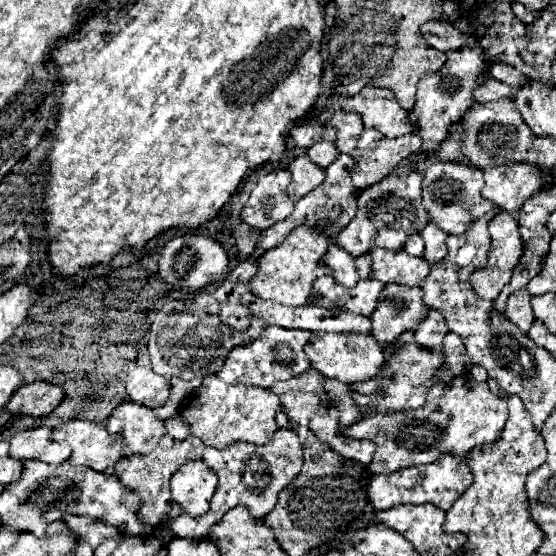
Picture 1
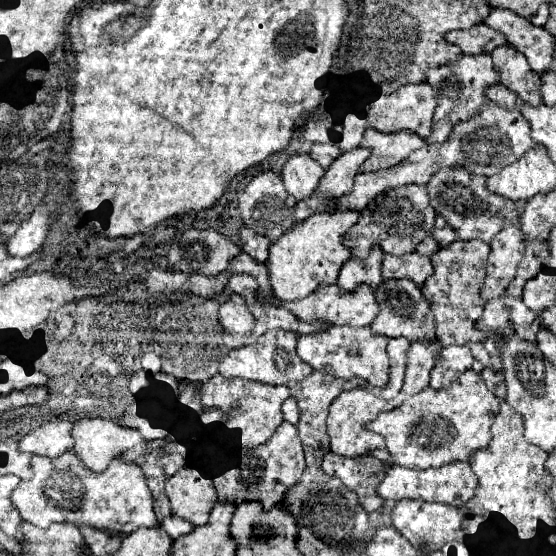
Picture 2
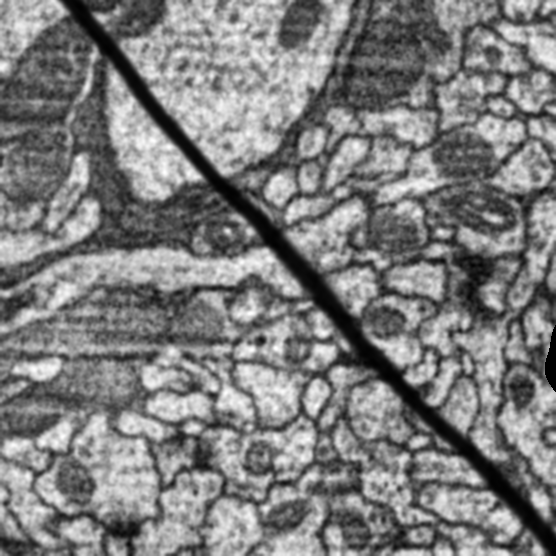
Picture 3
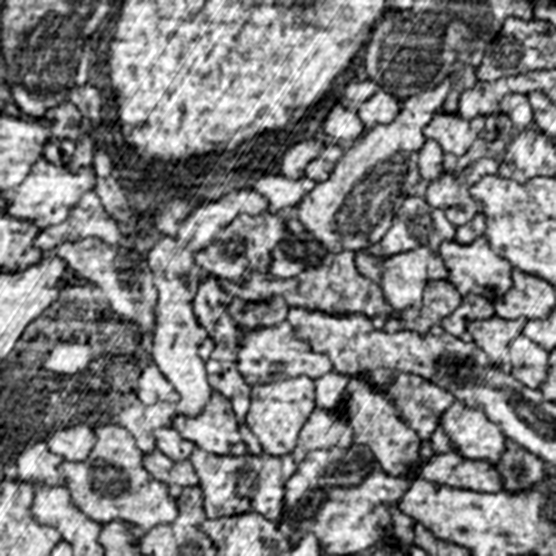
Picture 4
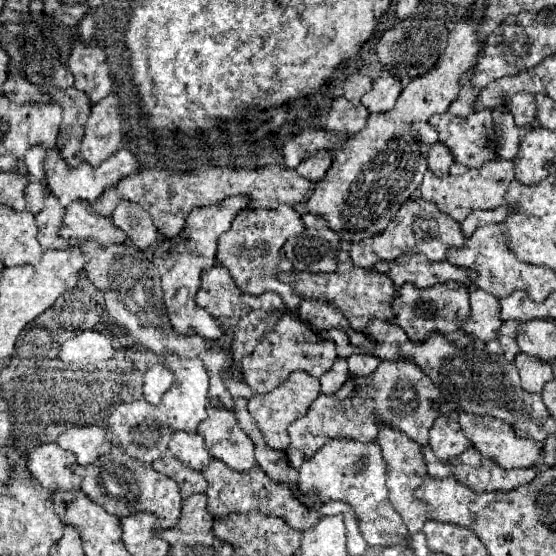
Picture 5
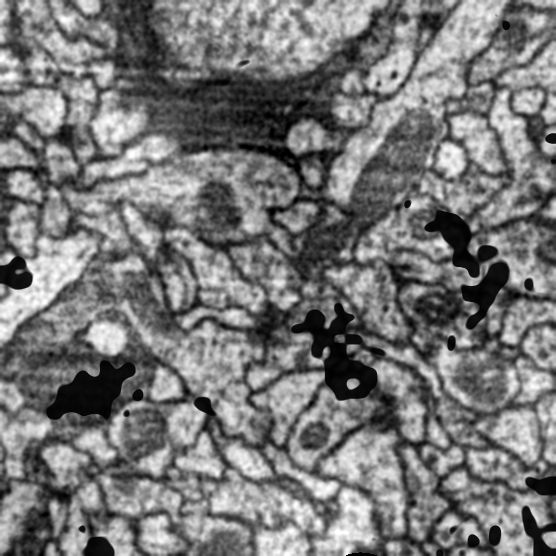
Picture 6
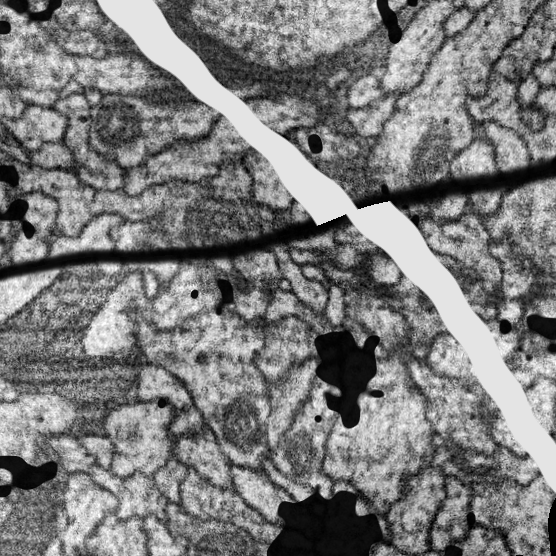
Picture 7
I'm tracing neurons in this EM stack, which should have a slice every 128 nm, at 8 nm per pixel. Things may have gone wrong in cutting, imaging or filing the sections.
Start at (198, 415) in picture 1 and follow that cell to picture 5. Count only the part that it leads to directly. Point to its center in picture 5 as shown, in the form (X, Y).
(275, 412)

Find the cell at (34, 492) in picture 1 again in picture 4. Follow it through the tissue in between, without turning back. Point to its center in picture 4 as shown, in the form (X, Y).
(111, 485)

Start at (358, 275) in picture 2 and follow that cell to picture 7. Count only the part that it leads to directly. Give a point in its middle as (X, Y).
(467, 242)

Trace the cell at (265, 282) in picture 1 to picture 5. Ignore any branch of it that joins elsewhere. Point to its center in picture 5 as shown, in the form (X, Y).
(375, 174)

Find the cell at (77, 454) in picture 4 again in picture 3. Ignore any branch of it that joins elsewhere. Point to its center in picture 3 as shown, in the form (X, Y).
(56, 439)

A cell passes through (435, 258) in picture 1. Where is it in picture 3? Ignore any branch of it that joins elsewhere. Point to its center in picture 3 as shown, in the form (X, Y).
(442, 233)

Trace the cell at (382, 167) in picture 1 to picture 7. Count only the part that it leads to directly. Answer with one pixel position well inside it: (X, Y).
(476, 168)

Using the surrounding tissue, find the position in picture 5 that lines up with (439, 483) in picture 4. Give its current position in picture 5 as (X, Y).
(439, 483)

